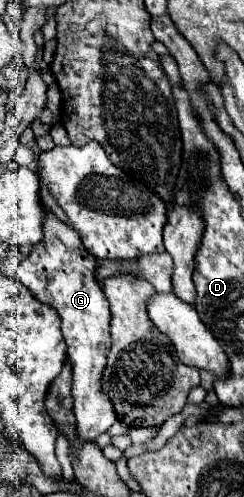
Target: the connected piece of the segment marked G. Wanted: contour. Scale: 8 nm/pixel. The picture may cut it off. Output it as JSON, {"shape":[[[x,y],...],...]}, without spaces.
{"shape":[[[43,208],[45,212],[45,222],[43,222],[43,242],[35,244],[31,254],[27,256],[27,264],[25,260],[21,262],[21,266],[17,268],[17,278],[21,280],[21,284],[41,302],[51,304],[61,320],[63,320],[63,336],[67,342],[67,354],[73,362],[73,400],[75,400],[75,416],[77,416],[77,432],[83,440],[95,440],[101,432],[107,432],[111,428],[111,424],[117,420],[115,410],[111,400],[107,398],[105,392],[101,392],[101,376],[107,364],[107,354],[111,348],[111,340],[109,340],[109,320],[111,320],[111,312],[109,312],[109,302],[101,290],[101,286],[97,284],[95,278],[95,270],[97,270],[97,260],[95,256],[91,256],[87,252],[87,248],[83,246],[79,234],[71,228],[67,228],[67,224],[63,224],[55,214],[47,212],[47,208]]]}

